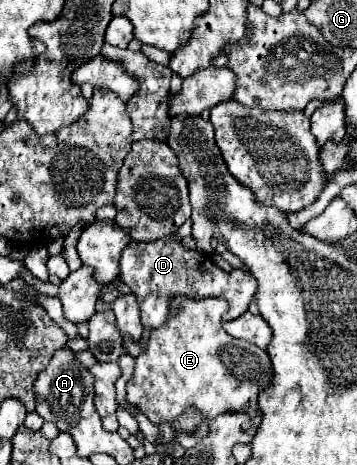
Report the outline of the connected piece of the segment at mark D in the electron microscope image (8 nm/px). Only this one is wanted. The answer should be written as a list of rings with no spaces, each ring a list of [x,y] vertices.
[[[173,234],[149,244],[131,242],[121,254],[119,276],[137,296],[143,326],[151,326],[151,328],[163,326],[167,318],[175,312],[173,298],[191,298],[191,300],[201,300],[201,298],[211,298],[211,296],[223,298],[229,302],[227,320],[233,320],[233,318],[239,318],[247,310],[249,300],[257,292],[257,280],[249,272],[243,272],[243,270],[223,272],[211,262],[209,256],[201,252],[191,252],[187,256],[180,240],[175,240]]]

